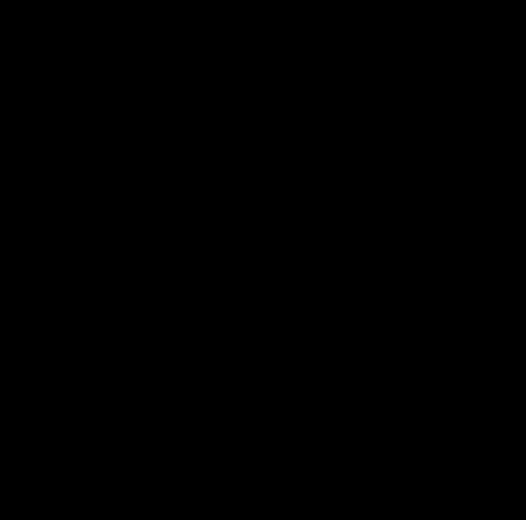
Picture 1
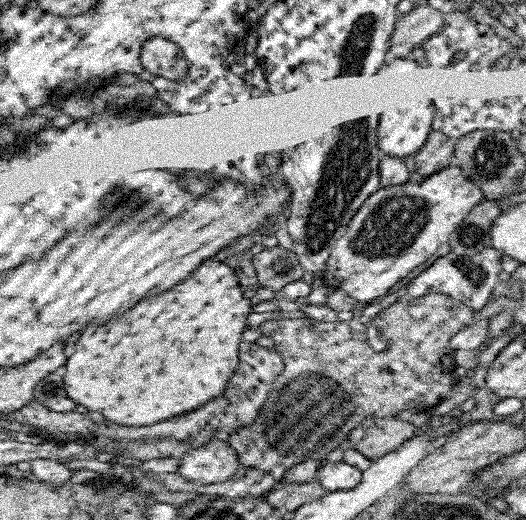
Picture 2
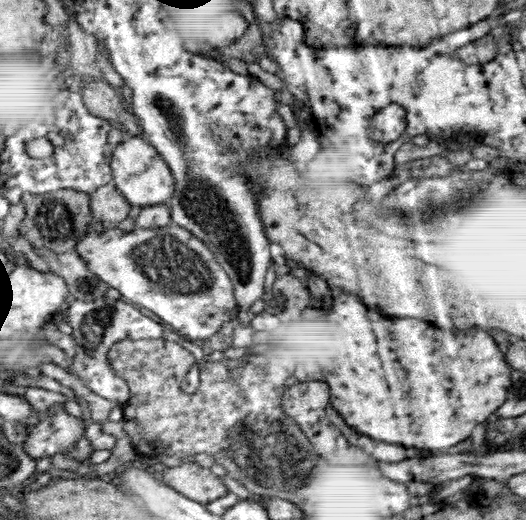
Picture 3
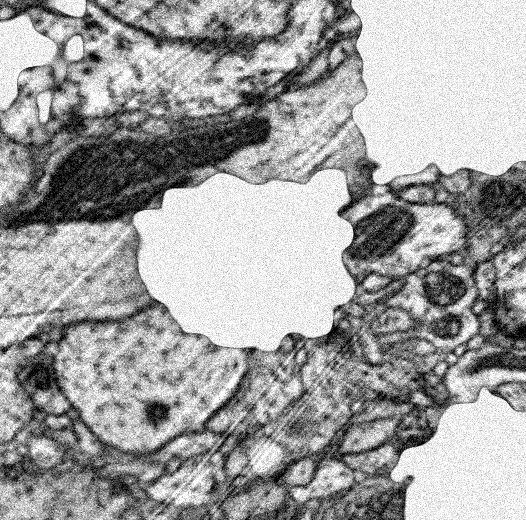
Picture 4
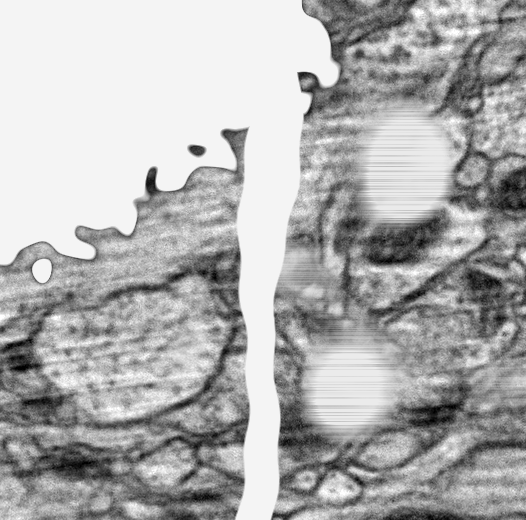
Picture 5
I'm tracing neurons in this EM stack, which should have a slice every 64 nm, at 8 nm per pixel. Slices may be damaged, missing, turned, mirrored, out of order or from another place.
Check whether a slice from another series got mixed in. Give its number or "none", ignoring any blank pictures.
none

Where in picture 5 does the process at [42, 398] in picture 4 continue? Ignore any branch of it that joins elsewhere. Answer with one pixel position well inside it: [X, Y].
[17, 365]

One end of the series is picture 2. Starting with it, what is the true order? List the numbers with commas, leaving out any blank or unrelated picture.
2, 3, 5, 4

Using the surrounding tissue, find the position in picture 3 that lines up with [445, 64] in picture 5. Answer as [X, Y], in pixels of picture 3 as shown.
[147, 96]

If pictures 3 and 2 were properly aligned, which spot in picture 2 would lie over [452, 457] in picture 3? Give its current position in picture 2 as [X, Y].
[125, 438]

